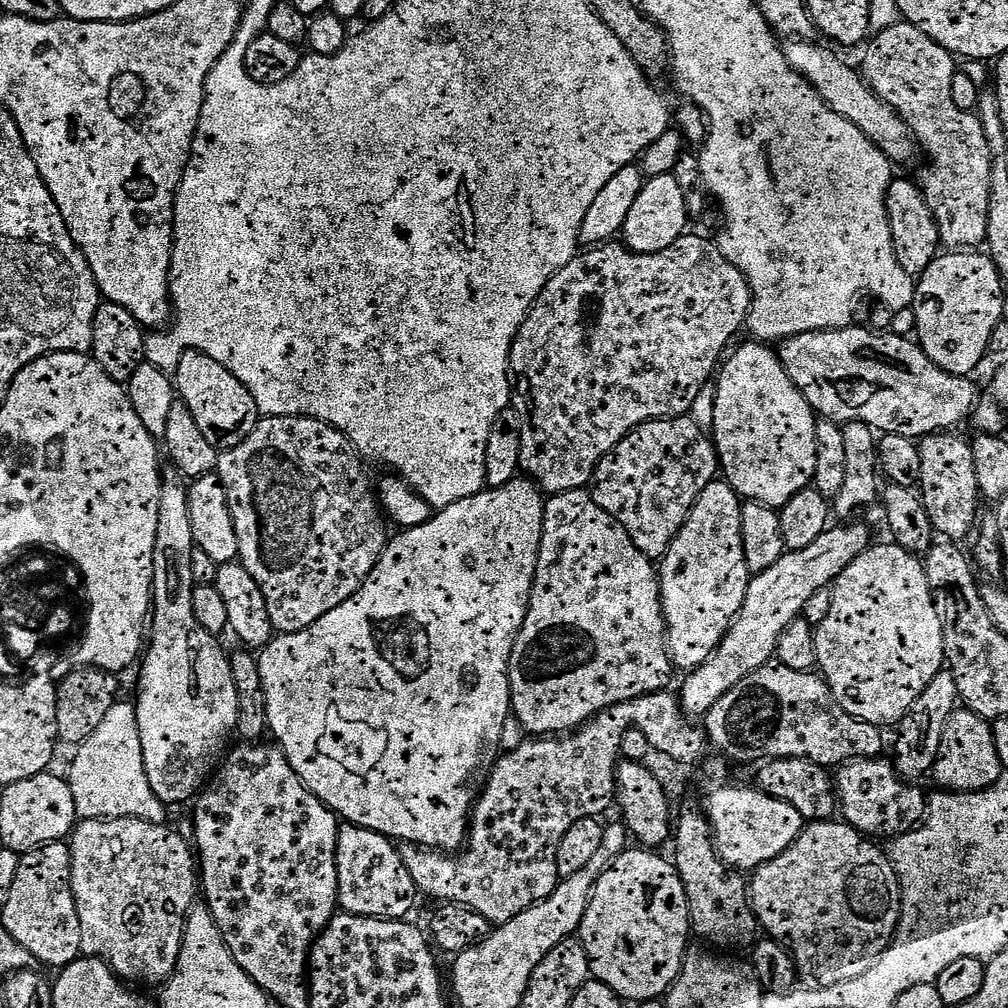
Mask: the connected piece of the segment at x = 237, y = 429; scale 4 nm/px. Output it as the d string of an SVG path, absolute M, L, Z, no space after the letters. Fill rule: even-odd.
M201 352L182 354L174 373L174 387L190 414L194 414L194 422L198 422L198 430L202 430L206 442L220 452L229 452L234 446L246 442L262 419L250 390L246 390L226 366Z

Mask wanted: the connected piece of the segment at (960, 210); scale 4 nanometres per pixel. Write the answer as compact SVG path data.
M898 22L875 33L867 41L862 75L880 100L885 100L906 122L919 151L928 155L928 165L918 175L920 189L936 219L940 243L948 250L976 250L988 239L988 211L992 193L992 150L976 112L958 110L950 98L950 86L958 71L957 61L938 42L934 42L913 24Z

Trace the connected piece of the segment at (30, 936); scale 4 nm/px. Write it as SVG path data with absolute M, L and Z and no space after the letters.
M57 842L45 844L43 848L31 849L20 857L18 878L14 878L14 886L10 889L10 899L2 910L2 922L6 930L41 965L49 964L53 970L65 968L82 954L82 928L81 919L74 902L72 893L72 849L67 843Z

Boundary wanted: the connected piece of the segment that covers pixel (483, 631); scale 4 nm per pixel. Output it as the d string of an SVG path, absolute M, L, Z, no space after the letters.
M517 478L506 482L506 486L485 487L483 492L439 509L427 524L405 528L399 533L401 536L393 535L374 566L370 579L351 598L342 602L342 606L330 610L330 614L322 614L322 618L318 618L318 622L306 630L277 635L259 653L268 732L277 736L278 746L286 754L298 778L302 778L305 786L341 821L369 828L396 842L419 844L421 848L449 854L455 854L465 847L472 803L475 800L477 803L478 793L485 787L483 784L496 764L496 755L500 752L508 720L510 724L512 691L508 667L514 642L522 630L532 597L532 583L536 577L536 563L542 542L545 503L545 493L537 485L527 478Z

